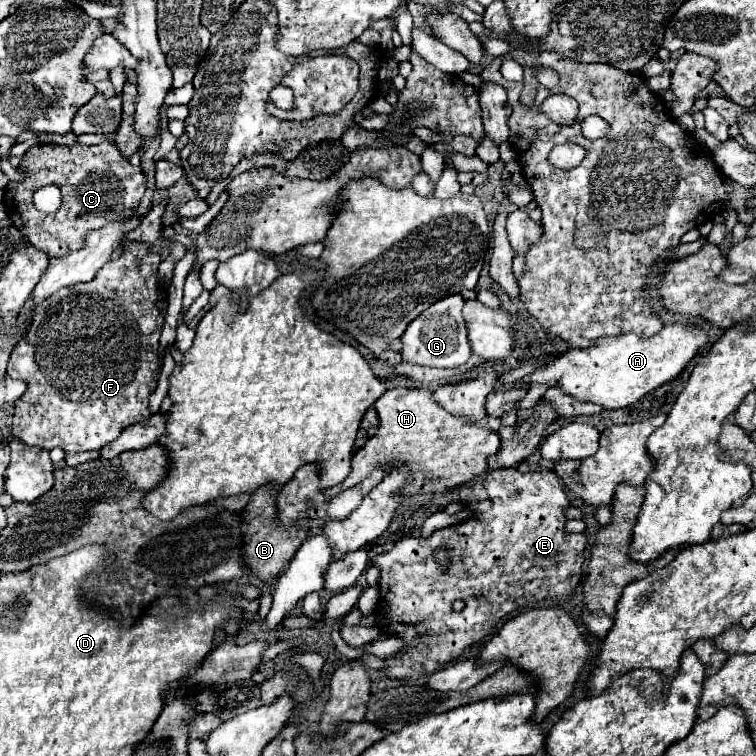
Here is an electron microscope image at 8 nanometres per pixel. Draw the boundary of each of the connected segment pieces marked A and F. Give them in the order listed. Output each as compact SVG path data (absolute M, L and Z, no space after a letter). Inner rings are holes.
M668 325L650 339L628 333L600 341L596 347L570 351L546 367L530 373L524 379L524 385L552 383L558 385L562 393L578 401L596 403L604 409L624 409L634 405L646 393L672 381L706 343L708 335L692 325Z
M128 243L126 253L118 261L108 261L96 273L96 277L90 283L78 283L78 285L72 285L72 287L66 287L66 289L60 289L58 293L54 293L46 301L42 301L42 305L38 305L38 309L34 313L34 321L30 323L30 329L28 329L26 337L22 337L20 343L14 347L14 351L10 355L10 361L8 361L8 369L6 369L8 377L26 381L26 385L28 385L24 395L14 403L16 405L16 413L14 413L14 419L12 419L14 437L22 439L26 445L36 445L36 447L44 447L44 449L60 447L66 453L78 453L78 451L100 449L106 443L114 441L120 435L120 431L126 429L128 425L140 423L140 421L150 417L148 397L156 387L156 375L158 375L158 369L160 369L160 363L158 363L158 337L160 337L160 331L162 331L162 325L164 325L164 315L156 309L156 301L162 297L160 285L156 281L158 265L160 265L160 257L156 253L150 253L148 243ZM136 259L140 259L142 263L138 265Z

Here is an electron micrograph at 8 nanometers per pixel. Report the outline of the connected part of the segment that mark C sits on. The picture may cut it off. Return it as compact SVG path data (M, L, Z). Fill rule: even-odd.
M102 141L100 145L36 145L24 155L22 167L26 169L28 179L22 183L8 183L4 193L6 213L14 227L18 227L28 241L50 257L64 257L80 249L90 229L102 229L112 221L126 221L126 217L132 217L146 191L146 175L142 173L142 169L132 167L130 161L120 155L112 141ZM44 185L56 185L62 191L62 207L48 217L44 217L44 213L40 213L32 203L34 191Z

